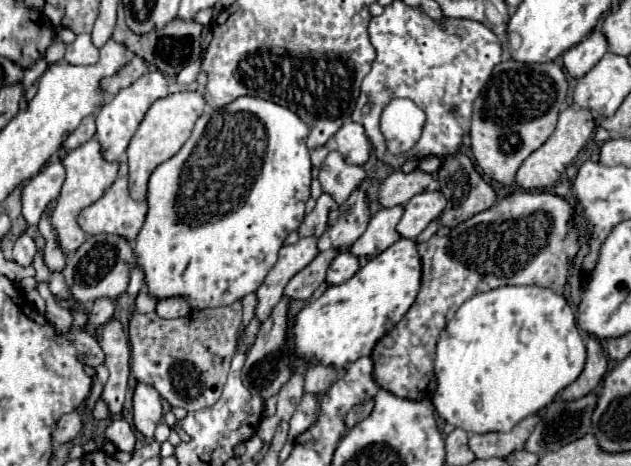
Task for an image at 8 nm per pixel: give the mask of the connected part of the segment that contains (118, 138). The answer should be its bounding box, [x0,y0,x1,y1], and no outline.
[96,71,168,161]

